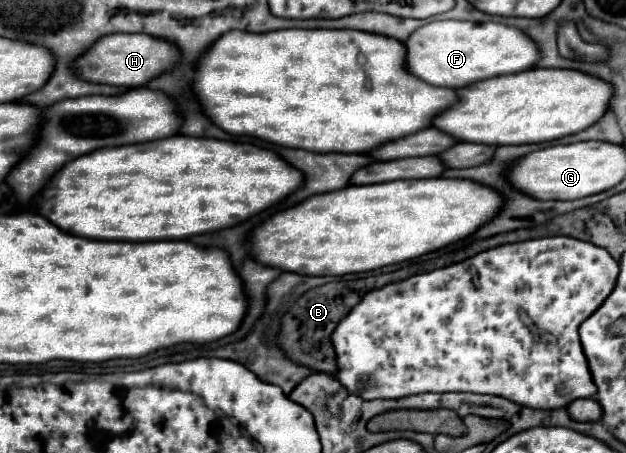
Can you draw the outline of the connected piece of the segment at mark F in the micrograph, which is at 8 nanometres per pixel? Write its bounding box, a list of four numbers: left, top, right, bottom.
[405,20,541,88]

